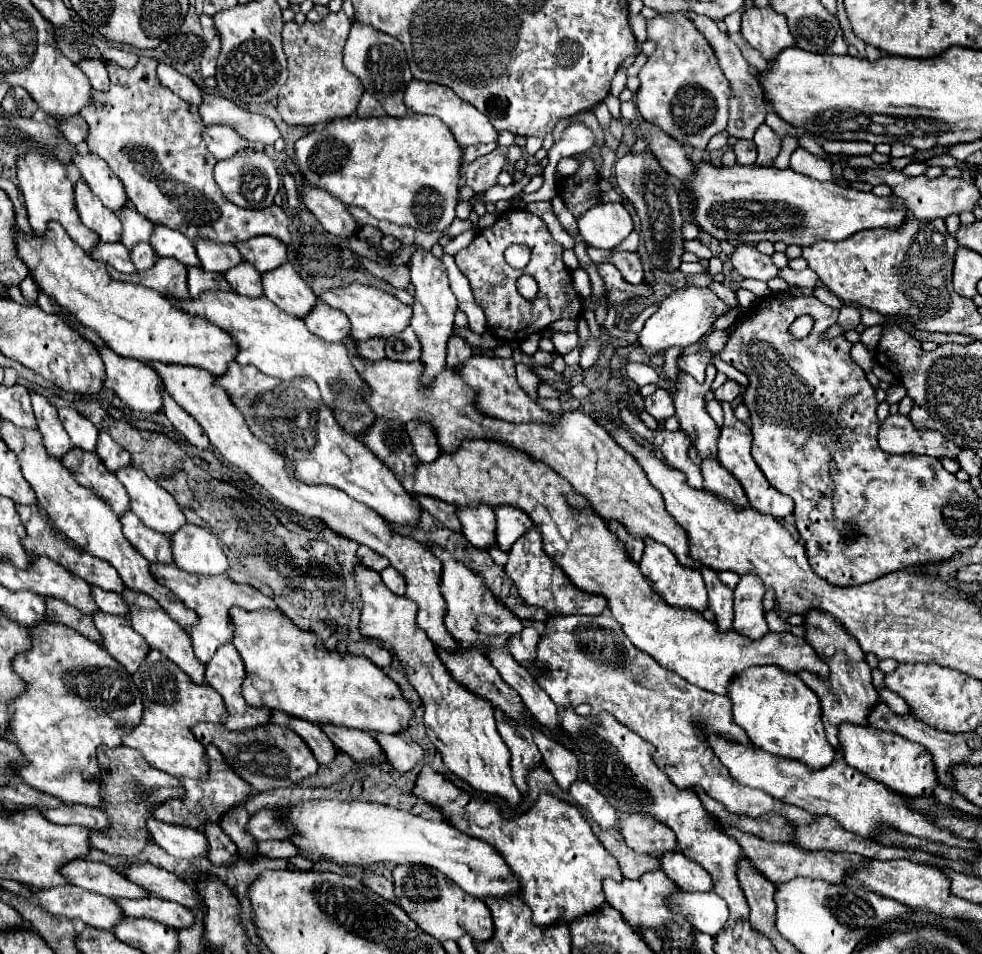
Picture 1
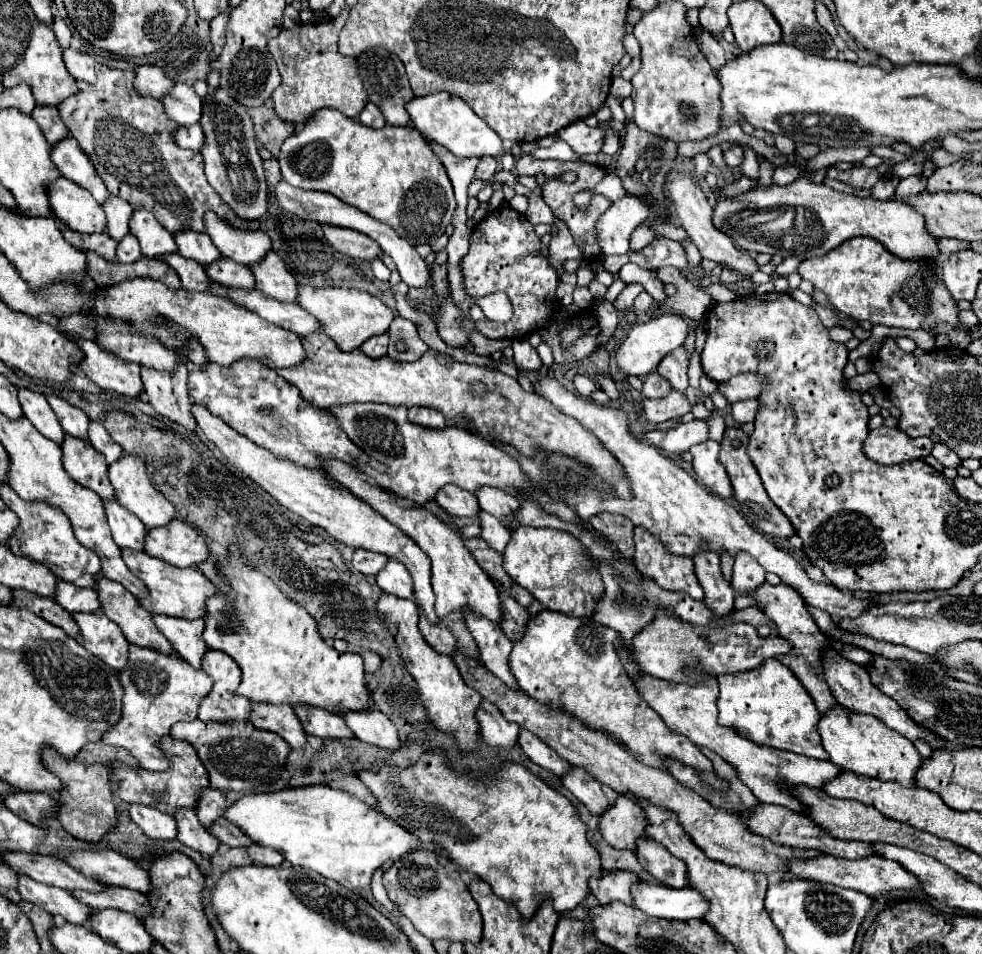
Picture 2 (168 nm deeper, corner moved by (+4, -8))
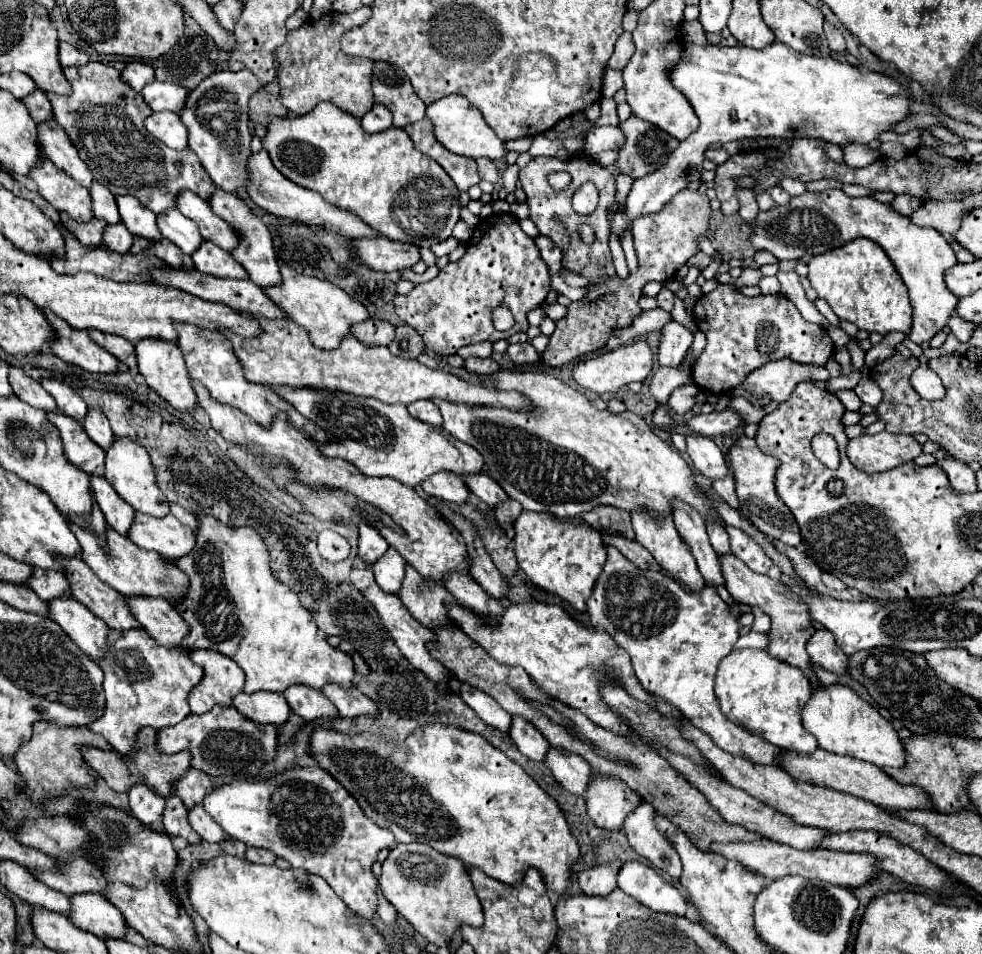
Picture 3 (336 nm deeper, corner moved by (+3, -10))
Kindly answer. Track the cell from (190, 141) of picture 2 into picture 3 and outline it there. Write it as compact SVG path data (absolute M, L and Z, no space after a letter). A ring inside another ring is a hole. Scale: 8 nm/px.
M169 110L153 112L151 116L145 118L145 128L169 148L175 148L175 150L187 148L187 130L175 112L169 112Z

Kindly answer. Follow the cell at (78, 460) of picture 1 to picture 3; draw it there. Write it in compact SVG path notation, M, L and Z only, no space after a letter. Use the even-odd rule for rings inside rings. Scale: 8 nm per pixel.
M63 412L47 414L47 418L57 426L63 438L63 448L67 458L85 470L87 474L105 474L105 452L85 434L81 422L67 418Z

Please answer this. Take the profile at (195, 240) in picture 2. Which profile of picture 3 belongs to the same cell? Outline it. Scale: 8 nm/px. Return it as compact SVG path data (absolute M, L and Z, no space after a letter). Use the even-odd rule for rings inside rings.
M169 208L157 214L157 228L163 238L169 238L185 254L193 254L193 250L197 250L197 246L201 246L203 242L197 224L185 218L177 208Z

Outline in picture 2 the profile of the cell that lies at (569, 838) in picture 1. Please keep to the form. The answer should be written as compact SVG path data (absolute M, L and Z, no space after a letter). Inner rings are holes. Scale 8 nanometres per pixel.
M432 752L422 754L422 758L406 770L382 766L376 774L374 770L360 772L360 780L378 798L378 810L382 814L394 818L398 824L404 824L420 840L436 842L460 868L488 882L502 900L514 904L528 920L536 914L544 900L552 900L558 914L574 910L590 894L588 880L604 874L600 856L586 838L588 828L580 820L572 802L546 786L524 766L504 764L496 778L474 782L450 770L442 752Z

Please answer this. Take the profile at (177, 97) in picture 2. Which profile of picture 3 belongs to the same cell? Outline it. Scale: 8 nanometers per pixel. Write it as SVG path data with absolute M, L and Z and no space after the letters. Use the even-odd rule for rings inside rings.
M149 82L141 94L145 96L145 102L155 110L155 112L161 112L161 110L171 110L171 112L177 112L181 110L181 106L185 104L185 98L187 98L187 90L177 86L177 84L171 84L171 82Z

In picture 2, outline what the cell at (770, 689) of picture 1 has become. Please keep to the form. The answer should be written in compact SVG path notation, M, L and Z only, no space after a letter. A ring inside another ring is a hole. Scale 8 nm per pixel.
M766 660L766 664L746 674L720 676L718 684L718 724L762 746L788 750L816 760L830 760L828 752L822 748L820 734L816 732L820 714L812 698L796 680L796 676L778 660Z

